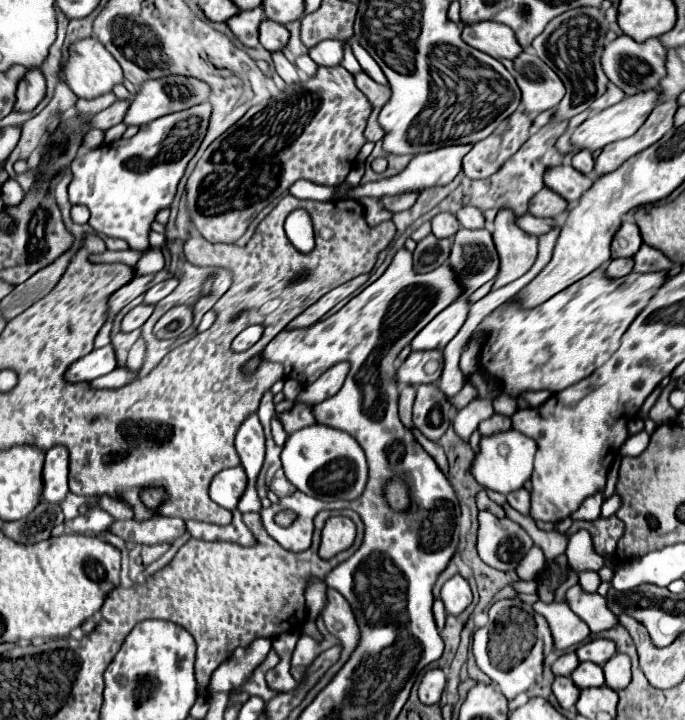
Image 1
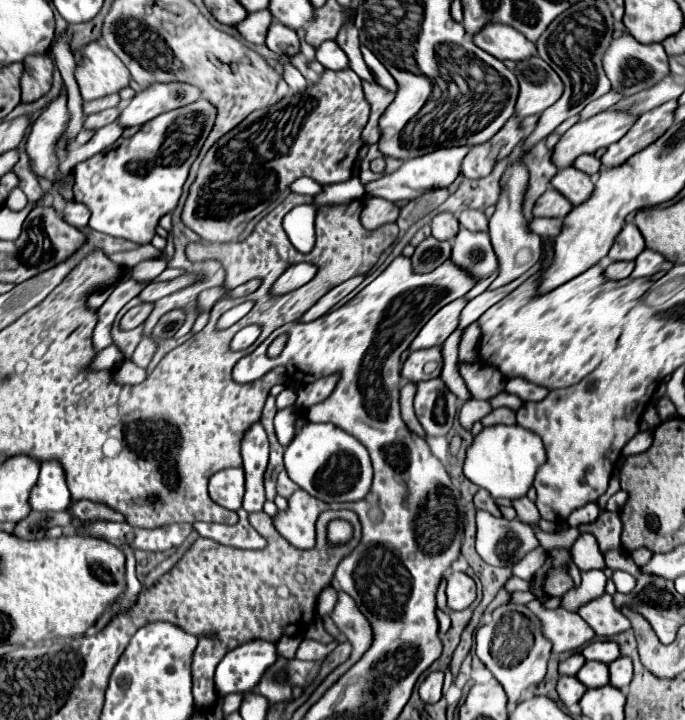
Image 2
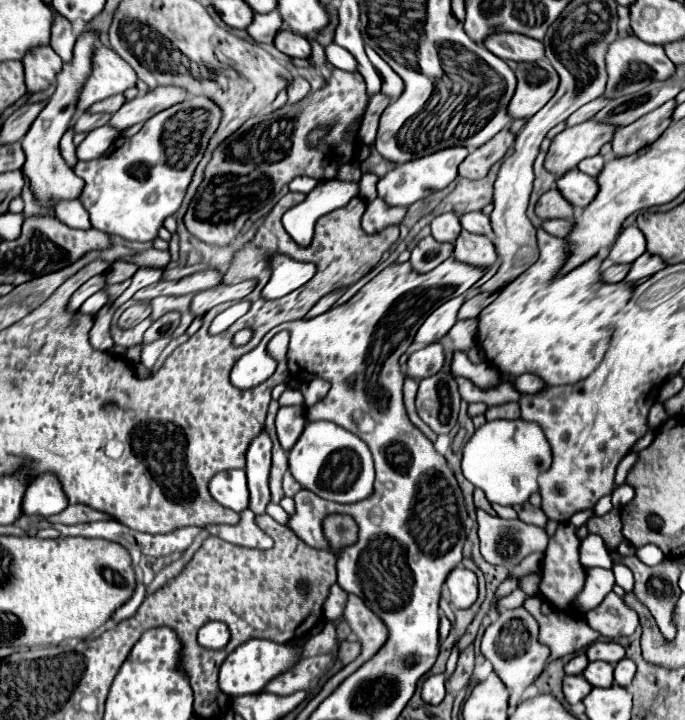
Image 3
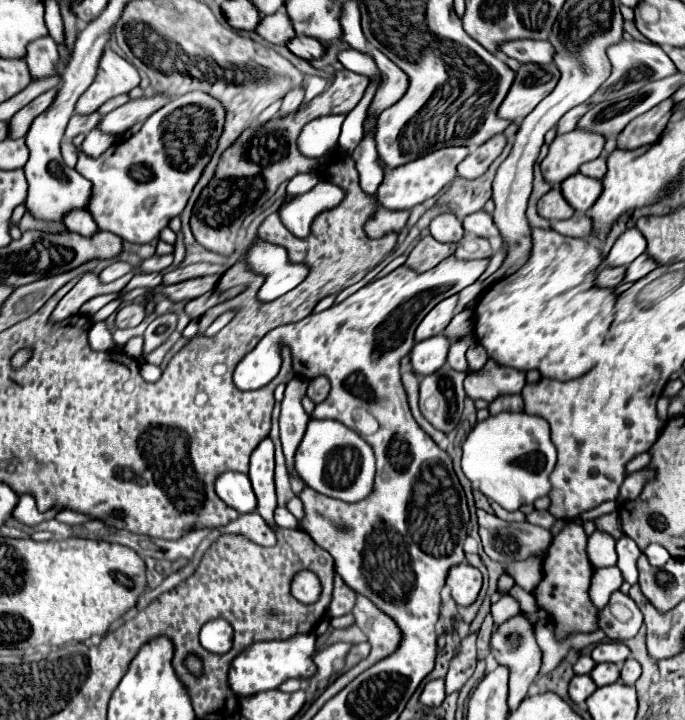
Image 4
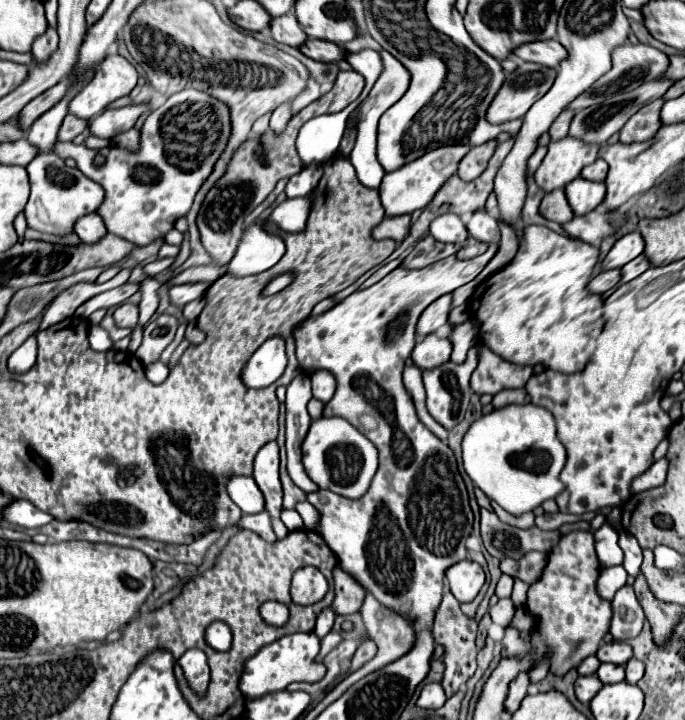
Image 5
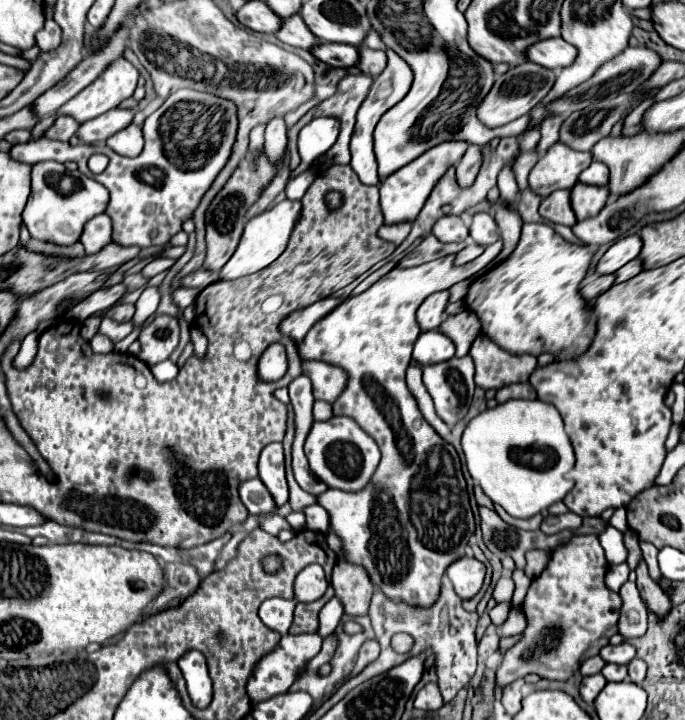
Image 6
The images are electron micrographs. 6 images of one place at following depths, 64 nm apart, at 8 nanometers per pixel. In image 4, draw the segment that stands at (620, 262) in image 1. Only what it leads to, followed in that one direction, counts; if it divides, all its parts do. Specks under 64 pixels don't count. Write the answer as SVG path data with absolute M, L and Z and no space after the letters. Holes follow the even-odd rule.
M626 266L604 268L604 270L598 274L598 278L596 278L596 286L606 286L606 288L612 286L612 288L614 288L614 286L618 286L618 284L622 282L624 274L626 274Z

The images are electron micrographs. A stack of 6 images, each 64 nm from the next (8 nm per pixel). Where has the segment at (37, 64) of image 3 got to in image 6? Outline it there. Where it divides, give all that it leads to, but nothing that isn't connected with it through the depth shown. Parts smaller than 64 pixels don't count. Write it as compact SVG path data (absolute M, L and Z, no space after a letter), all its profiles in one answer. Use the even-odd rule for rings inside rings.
M46 20L44 30L36 34L36 46L40 52L50 52L60 46L60 26L54 20Z

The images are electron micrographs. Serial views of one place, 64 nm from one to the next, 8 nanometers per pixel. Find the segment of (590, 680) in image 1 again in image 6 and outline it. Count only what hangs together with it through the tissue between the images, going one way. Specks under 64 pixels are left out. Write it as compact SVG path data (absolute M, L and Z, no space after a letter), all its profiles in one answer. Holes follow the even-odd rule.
M606 664L606 666L602 668L602 676L606 678L606 682L622 682L622 680L626 680L628 672L626 672L626 666Z

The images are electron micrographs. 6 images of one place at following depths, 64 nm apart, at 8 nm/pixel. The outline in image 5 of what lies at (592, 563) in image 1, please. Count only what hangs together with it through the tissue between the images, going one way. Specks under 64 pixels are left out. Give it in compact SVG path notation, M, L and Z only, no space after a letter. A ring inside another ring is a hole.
M604 524L600 530L594 532L594 544L596 544L596 556L602 566L616 566L622 564L622 550L618 546L618 534Z

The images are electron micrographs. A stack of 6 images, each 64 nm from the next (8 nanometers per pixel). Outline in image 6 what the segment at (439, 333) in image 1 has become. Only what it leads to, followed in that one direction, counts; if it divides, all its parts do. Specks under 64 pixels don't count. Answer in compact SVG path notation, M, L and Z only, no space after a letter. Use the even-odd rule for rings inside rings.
M436 292L436 296L430 296L430 300L424 300L424 304L418 308L418 326L422 332L436 330L442 324L448 296L448 292Z

